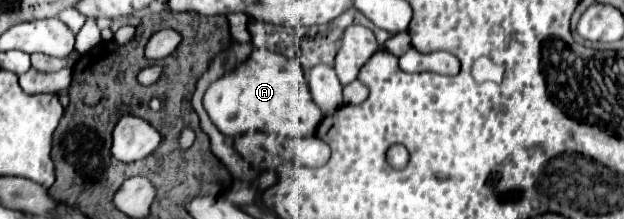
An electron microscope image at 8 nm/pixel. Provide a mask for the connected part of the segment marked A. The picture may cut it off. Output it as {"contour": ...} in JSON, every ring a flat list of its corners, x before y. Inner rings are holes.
{"contour":[[254,50,244,64,216,80,204,94,204,108,216,128,230,138,248,132,296,138,316,132,322,120,322,112,310,96,300,62,268,50]]}

